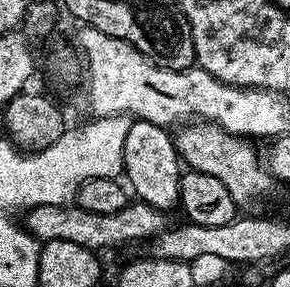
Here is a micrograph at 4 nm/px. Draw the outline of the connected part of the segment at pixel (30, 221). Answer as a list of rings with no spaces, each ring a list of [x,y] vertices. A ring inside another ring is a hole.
[[[137,199],[131,200],[120,211],[112,215],[100,215],[100,211],[84,211],[76,203],[64,205],[41,205],[25,210],[24,229],[38,242],[63,241],[76,243],[79,247],[103,251],[114,249],[117,245],[130,245],[133,241],[149,243],[168,228],[167,214],[163,210],[146,205]]]

